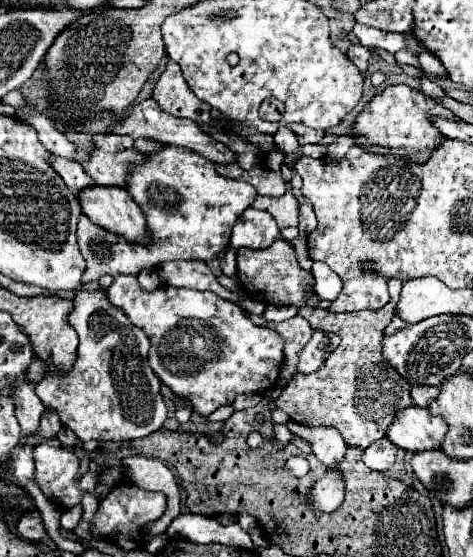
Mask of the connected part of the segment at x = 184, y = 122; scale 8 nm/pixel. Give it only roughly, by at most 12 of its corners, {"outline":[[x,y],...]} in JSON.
{"outline":[[153,98],[135,104],[109,132],[193,150],[215,164],[237,162],[191,120]]}

